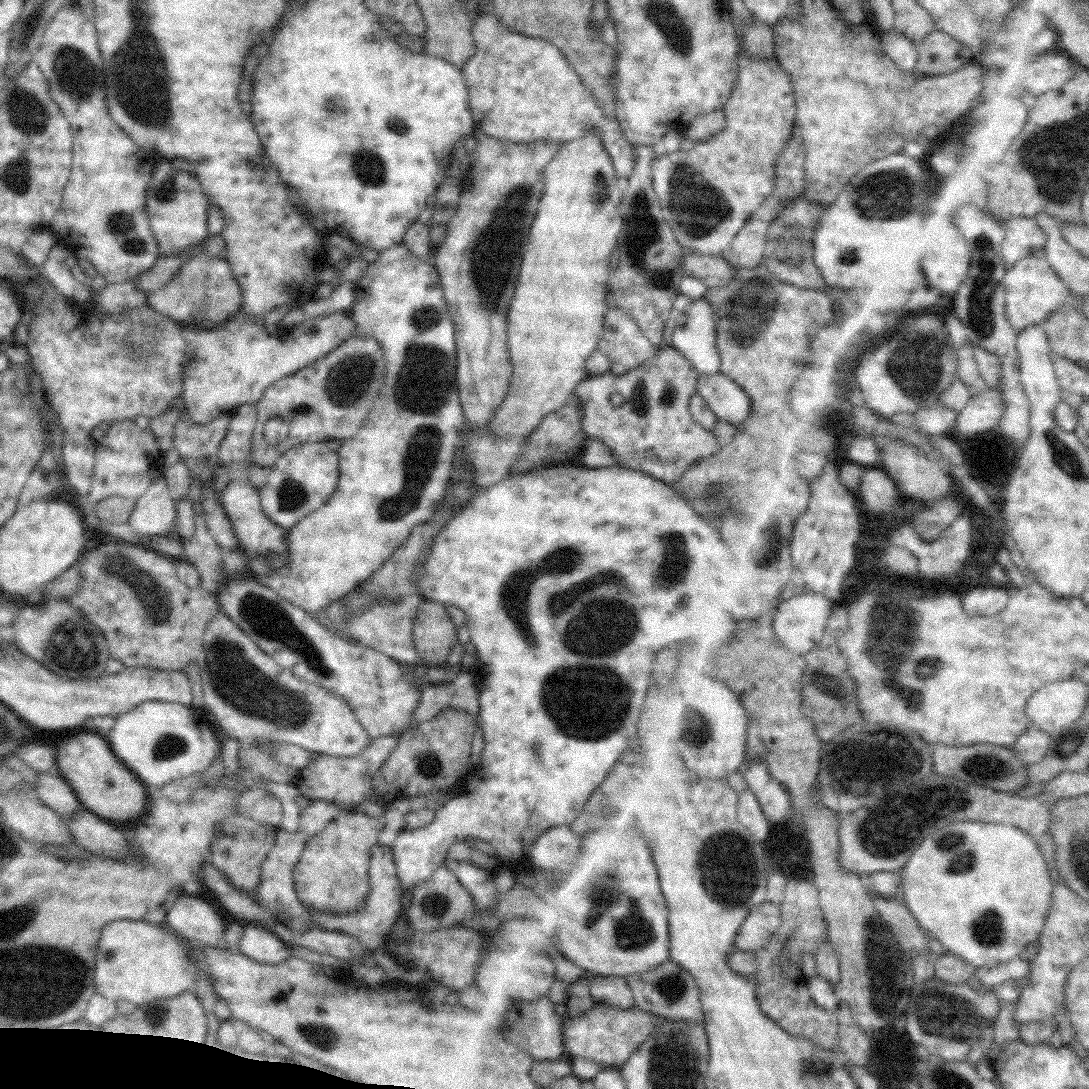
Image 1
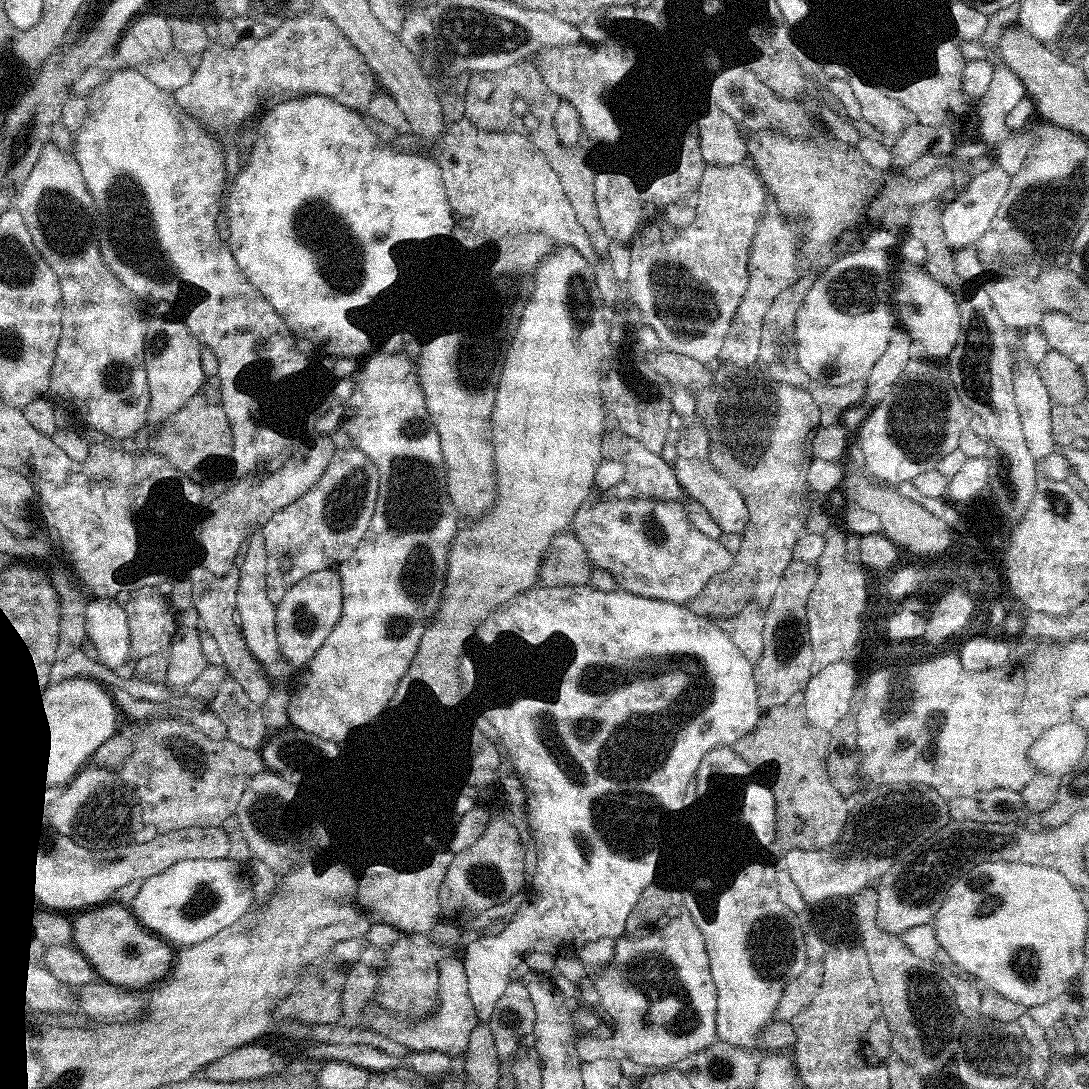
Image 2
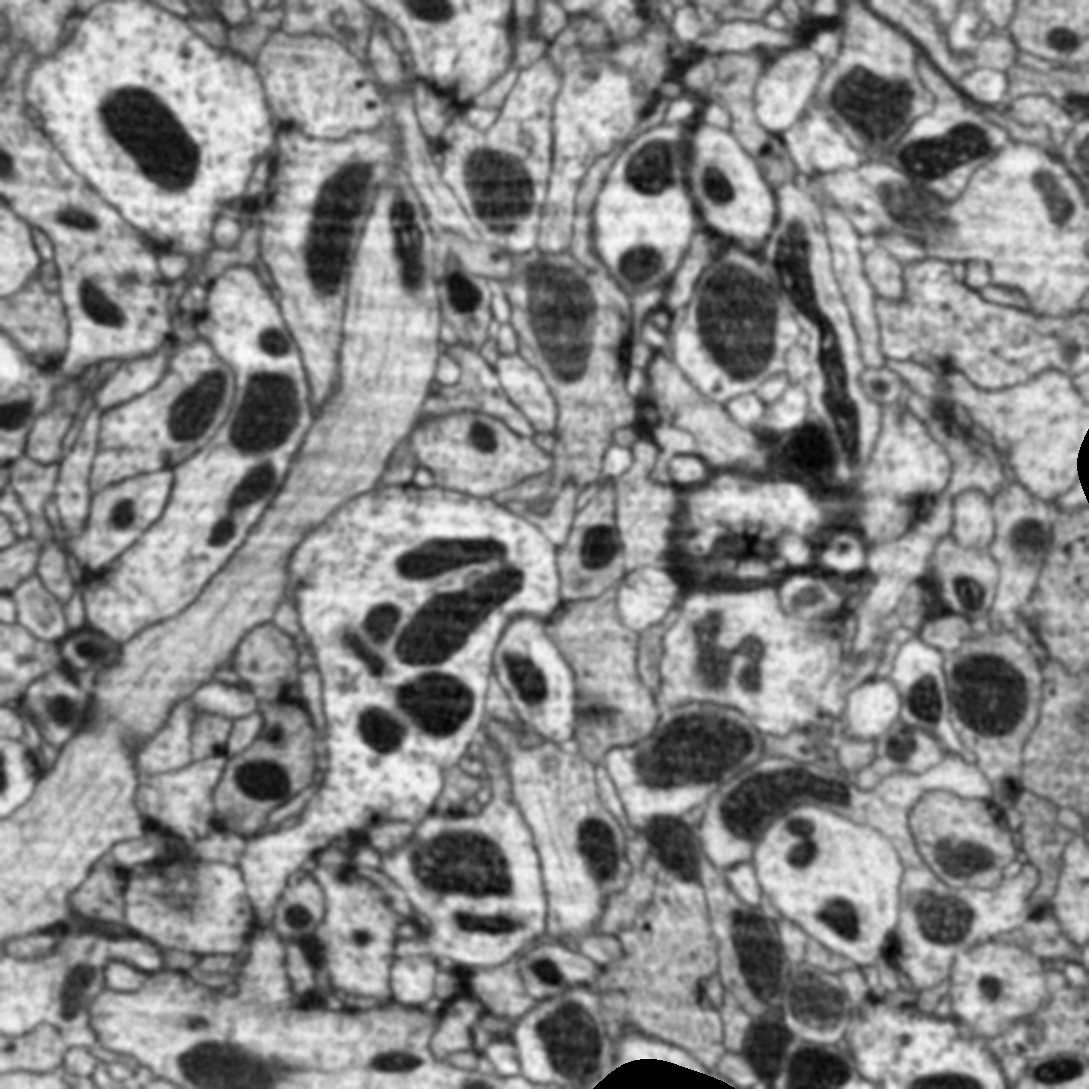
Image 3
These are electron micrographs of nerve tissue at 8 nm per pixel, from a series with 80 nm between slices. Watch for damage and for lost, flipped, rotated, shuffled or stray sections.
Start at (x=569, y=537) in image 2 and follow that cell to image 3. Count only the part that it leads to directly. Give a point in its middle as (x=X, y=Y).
(x=401, y=464)

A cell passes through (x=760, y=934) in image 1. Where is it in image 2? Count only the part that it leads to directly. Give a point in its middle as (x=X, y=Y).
(x=799, y=993)

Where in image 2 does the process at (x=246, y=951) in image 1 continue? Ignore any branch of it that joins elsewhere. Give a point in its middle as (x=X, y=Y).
(x=335, y=1076)

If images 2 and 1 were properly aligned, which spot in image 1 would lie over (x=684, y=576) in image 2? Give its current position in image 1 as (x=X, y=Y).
(x=668, y=454)

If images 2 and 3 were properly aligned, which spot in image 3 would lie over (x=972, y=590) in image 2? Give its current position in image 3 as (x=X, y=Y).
(x=800, y=521)

